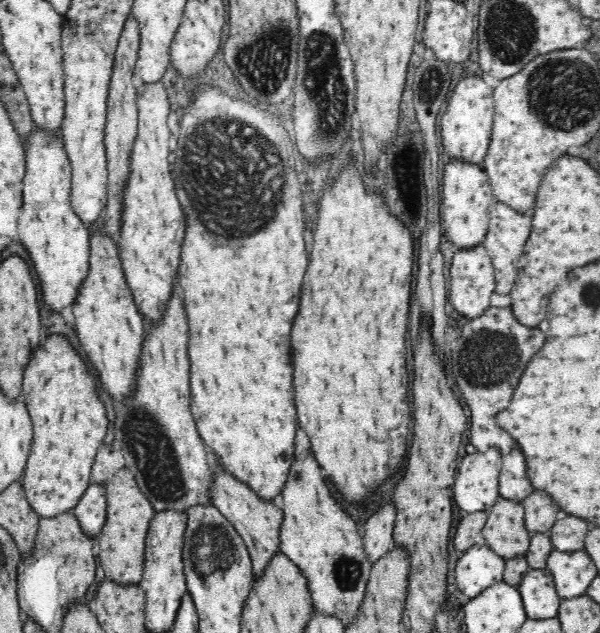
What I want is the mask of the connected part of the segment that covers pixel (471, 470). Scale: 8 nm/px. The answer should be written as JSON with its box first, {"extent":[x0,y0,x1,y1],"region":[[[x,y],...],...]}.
{"extent":[453,448,502,512],"region":[[[496,448],[488,452],[468,454],[460,462],[460,469],[453,486],[455,502],[466,512],[490,510],[499,497],[498,472],[502,456]]]}

